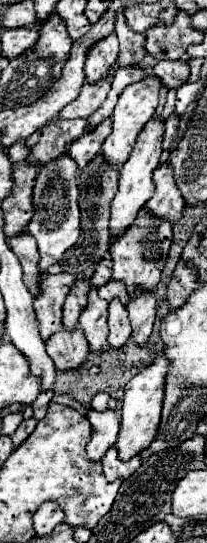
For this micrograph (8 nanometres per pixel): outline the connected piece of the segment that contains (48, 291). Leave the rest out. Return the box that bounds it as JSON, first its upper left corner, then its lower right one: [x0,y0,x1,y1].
[33,264,95,340]

